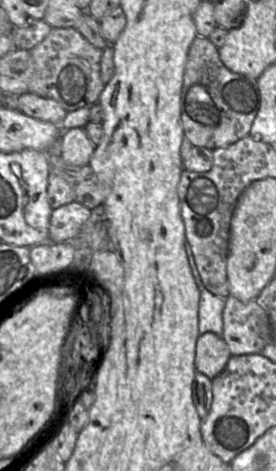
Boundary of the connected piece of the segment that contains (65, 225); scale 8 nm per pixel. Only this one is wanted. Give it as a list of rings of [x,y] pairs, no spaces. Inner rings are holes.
[[[77,201],[54,209],[50,216],[49,237],[59,244],[75,237],[91,216],[91,210]]]

